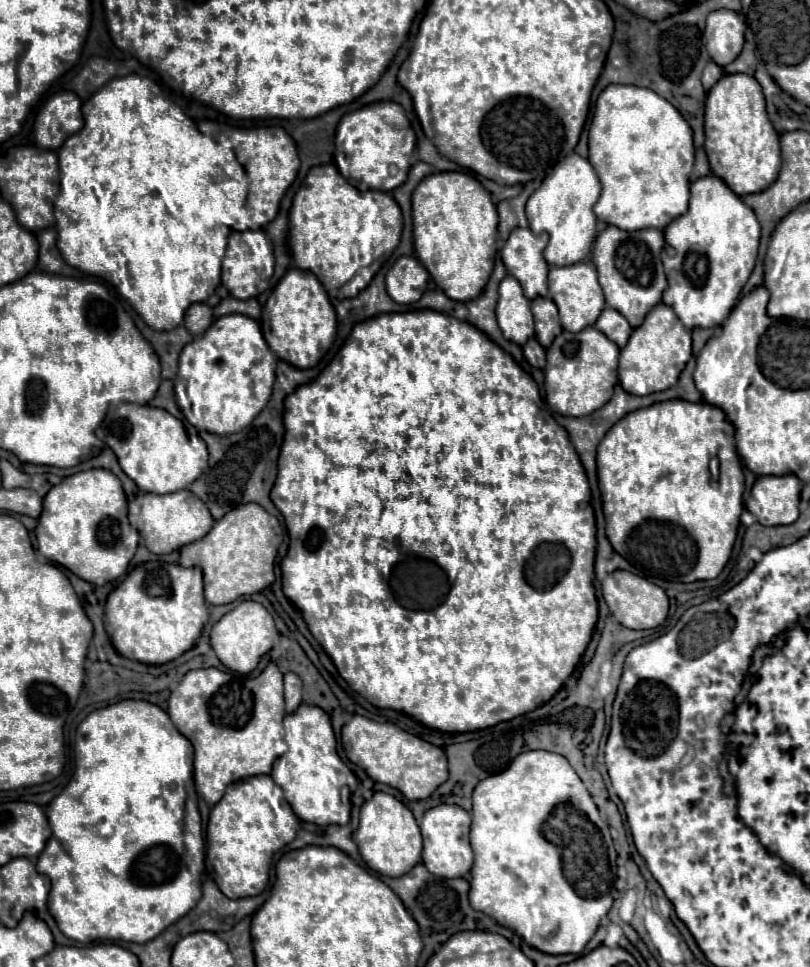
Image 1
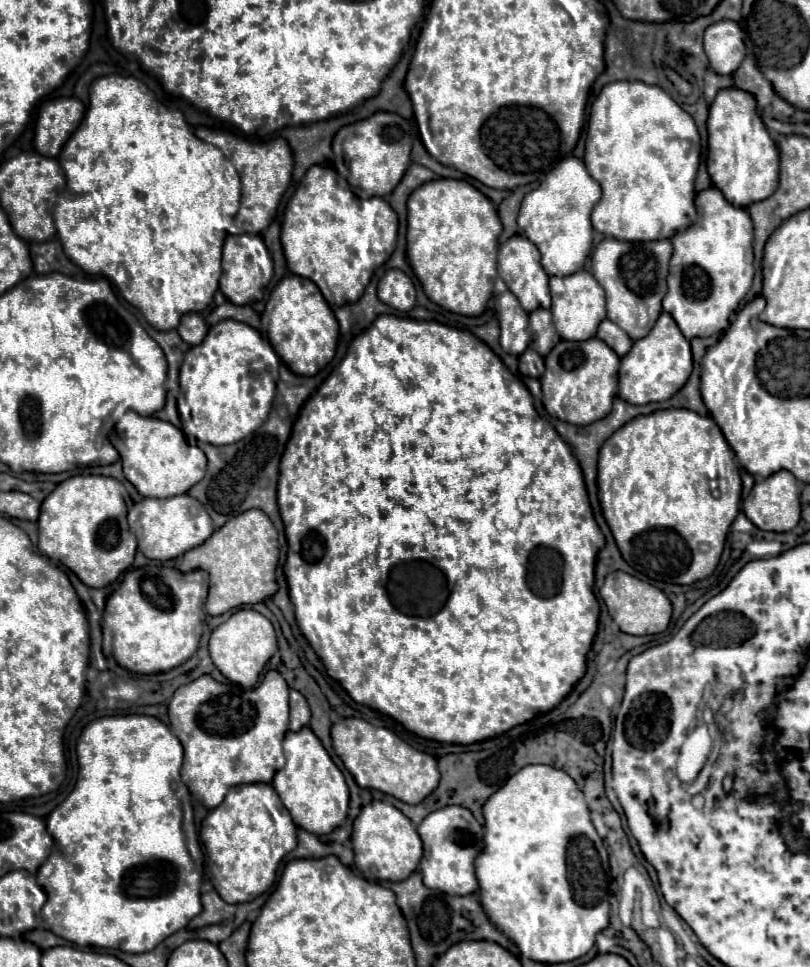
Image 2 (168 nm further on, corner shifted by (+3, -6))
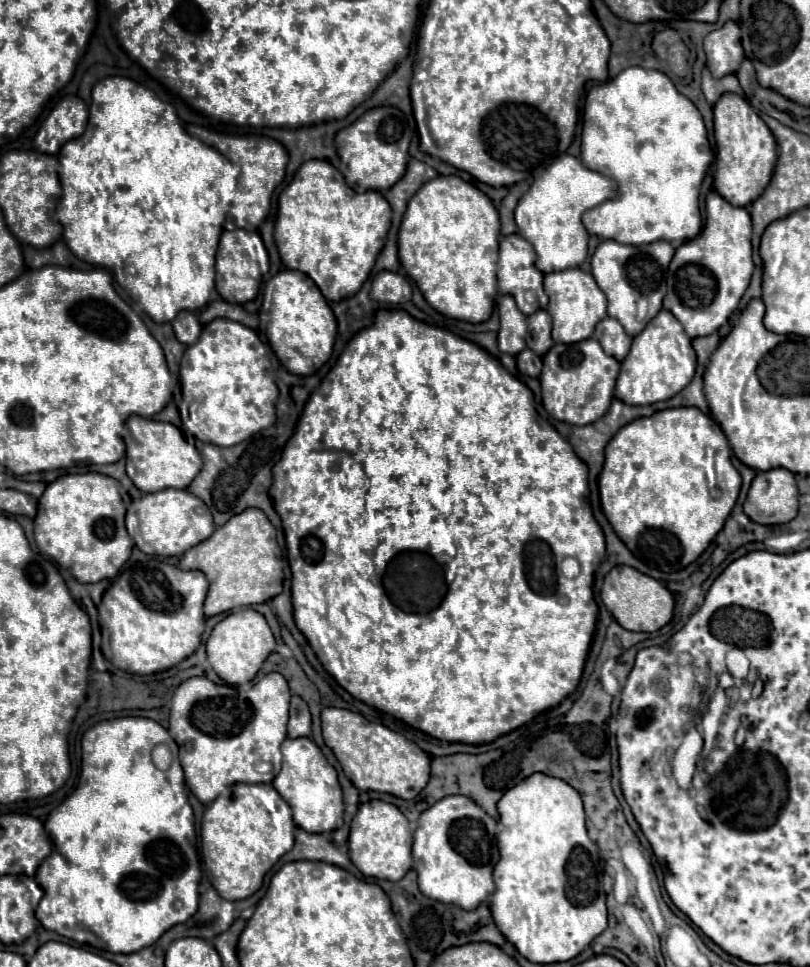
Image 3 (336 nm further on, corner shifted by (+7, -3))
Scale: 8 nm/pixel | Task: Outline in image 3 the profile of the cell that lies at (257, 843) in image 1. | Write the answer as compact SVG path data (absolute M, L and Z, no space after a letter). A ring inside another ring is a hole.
M237 783L227 787L207 809L201 823L201 855L209 881L227 901L239 901L253 895L265 873L293 847L295 823L289 817L289 805L273 785Z

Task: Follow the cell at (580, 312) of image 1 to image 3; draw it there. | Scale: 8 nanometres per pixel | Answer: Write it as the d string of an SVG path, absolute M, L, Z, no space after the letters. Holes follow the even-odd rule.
M565 269L559 273L545 275L545 289L549 295L547 311L553 317L553 341L555 343L575 343L585 341L593 335L595 325L607 317L607 297L595 283L591 273L581 269Z

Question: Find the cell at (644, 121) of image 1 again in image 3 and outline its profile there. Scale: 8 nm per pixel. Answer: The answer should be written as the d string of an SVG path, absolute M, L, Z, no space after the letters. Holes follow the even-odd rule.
M627 67L611 81L589 89L583 109L581 163L603 177L619 183L619 197L609 199L583 215L583 225L591 235L613 239L625 245L649 245L655 241L683 243L699 235L703 227L699 211L699 191L705 173L715 158L699 109L677 91L673 81L657 71Z

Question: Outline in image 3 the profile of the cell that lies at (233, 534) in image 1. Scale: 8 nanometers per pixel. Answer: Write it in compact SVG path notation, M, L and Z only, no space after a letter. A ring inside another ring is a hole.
M245 509L231 517L215 533L191 547L179 561L183 571L199 569L209 579L209 597L205 599L205 617L213 617L235 607L265 603L283 589L283 551L275 539L275 527L259 509Z

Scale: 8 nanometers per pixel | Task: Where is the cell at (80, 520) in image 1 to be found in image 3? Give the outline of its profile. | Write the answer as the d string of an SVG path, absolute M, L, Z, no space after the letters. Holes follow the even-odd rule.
M85 473L63 475L49 483L39 499L35 543L43 555L49 555L81 583L113 579L133 549L133 539L125 529L125 505L119 495L119 481L101 473Z

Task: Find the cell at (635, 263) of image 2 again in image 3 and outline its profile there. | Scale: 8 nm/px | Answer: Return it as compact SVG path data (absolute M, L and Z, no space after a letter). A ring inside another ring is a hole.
M601 241L591 259L591 273L607 295L609 307L607 313L617 319L625 331L633 337L643 331L643 327L661 311L665 297L665 275L667 265L675 253L675 247L669 241L655 241L651 245L619 245L617 241Z

